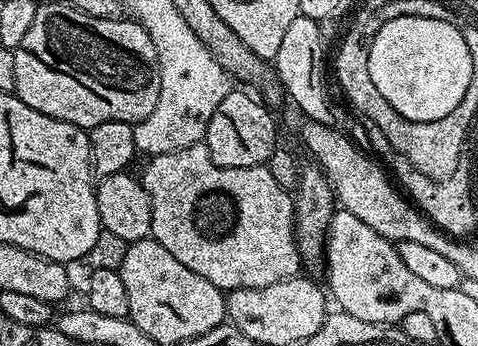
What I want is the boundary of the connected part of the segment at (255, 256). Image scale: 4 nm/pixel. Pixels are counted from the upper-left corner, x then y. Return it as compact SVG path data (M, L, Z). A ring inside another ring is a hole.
M204 143L183 147L179 151L167 151L167 155L149 157L146 162L145 174L140 174L139 180L151 199L151 236L154 241L159 242L163 247L167 247L167 251L171 251L171 255L175 255L175 259L179 259L179 263L183 263L183 267L187 267L187 271L195 271L195 275L203 275L203 279L215 283L215 287L219 287L223 291L271 287L271 283L286 281L302 272L303 262L297 250L297 240L293 234L293 197L290 190L284 189L279 183L275 183L268 167L265 165L219 167L211 159Z

